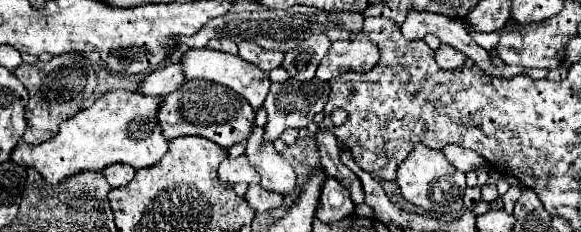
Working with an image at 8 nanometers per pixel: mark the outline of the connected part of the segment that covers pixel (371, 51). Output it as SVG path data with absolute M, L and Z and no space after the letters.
M359 31L357 37L347 43L347 41L335 41L329 49L329 53L323 57L319 69L317 69L317 79L321 81L331 81L339 77L339 73L367 73L373 69L379 61L379 49L369 41L369 37Z

